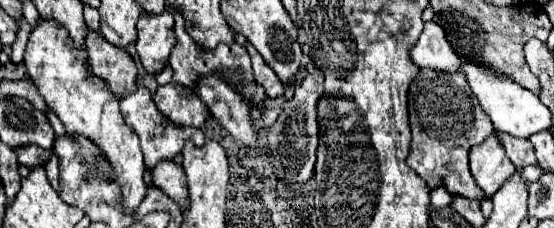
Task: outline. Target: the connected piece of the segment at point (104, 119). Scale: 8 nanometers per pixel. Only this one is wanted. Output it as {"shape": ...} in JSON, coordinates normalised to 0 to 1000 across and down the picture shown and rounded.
{"shape":[[[72,79],[54,140],[43,281],[54,351],[65,368],[72,421],[83,439],[83,465],[97,482],[97,500],[112,526],[119,579],[155,596],[181,640],[199,711],[199,781],[220,825],[227,930],[242,930],[264,851],[264,728],[256,702],[253,614],[245,614],[245,579],[238,579],[238,561],[224,544],[217,430],[195,386],[195,368],[188,368],[188,351],[166,333],[166,307],[159,298],[159,237],[152,228],[152,211],[137,211],[116,123],[108,123],[97,88]]]}

